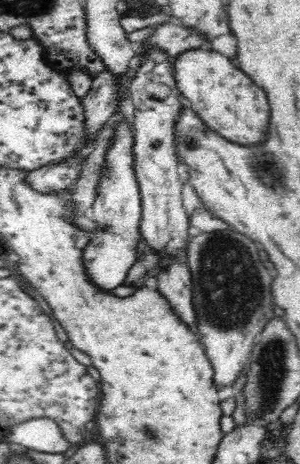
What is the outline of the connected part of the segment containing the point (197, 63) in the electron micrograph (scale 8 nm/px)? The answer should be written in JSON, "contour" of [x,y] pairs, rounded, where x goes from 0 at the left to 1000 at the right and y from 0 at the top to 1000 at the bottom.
{"contour":[[[687,101],[633,106],[577,140],[597,200],[633,216],[633,231],[733,295],[827,323],[897,304],[903,239],[890,205],[763,123]]]}

